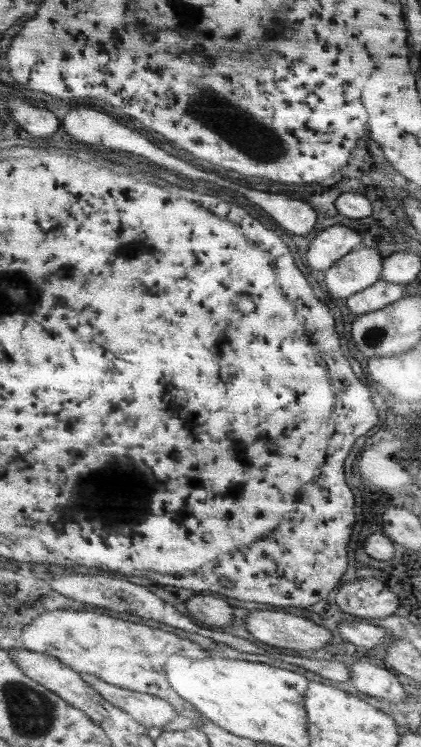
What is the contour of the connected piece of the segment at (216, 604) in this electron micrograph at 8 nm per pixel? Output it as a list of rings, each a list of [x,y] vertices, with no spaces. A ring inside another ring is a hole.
[[[193,596],[187,606],[195,618],[213,626],[229,626],[235,620],[233,608],[225,600],[213,596]]]

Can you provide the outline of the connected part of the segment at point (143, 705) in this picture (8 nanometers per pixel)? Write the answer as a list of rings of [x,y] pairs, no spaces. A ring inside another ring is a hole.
[[[83,673],[82,677],[97,692],[102,693],[107,700],[128,712],[145,728],[160,728],[162,730],[167,722],[171,722],[173,718],[177,718],[177,715],[179,715],[176,708],[161,696],[121,688],[91,674]]]

